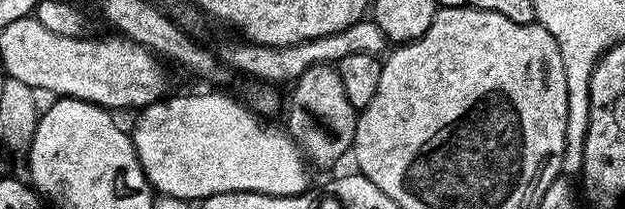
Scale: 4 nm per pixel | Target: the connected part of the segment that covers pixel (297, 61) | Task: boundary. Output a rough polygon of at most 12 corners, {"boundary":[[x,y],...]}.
{"boundary":[[363,19],[299,45],[222,41],[226,68],[293,86],[344,55],[387,52],[384,31]]}

